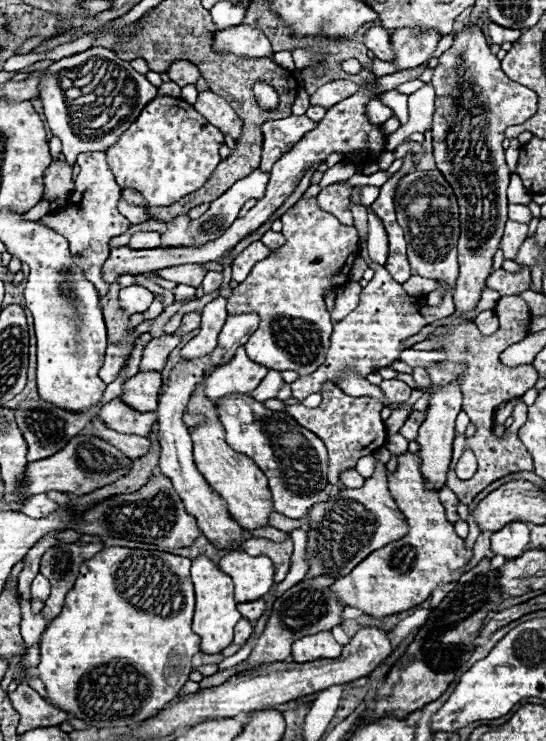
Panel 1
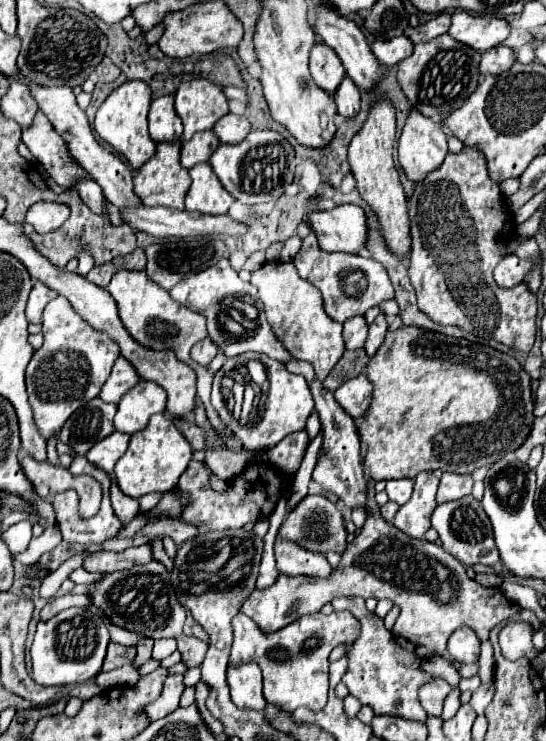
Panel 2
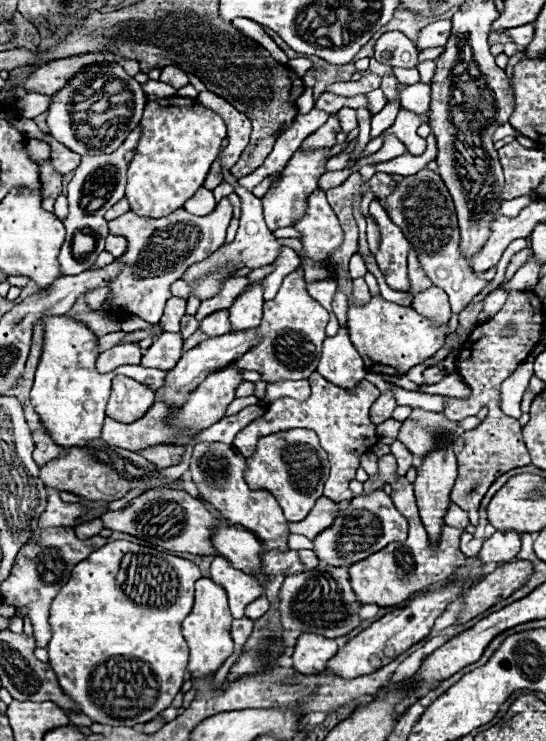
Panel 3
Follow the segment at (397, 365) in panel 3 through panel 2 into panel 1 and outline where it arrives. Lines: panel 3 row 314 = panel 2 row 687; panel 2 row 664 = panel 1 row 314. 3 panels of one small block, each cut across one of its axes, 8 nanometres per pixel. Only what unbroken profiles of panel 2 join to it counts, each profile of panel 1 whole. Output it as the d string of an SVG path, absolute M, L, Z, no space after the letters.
M376 262L370 264L370 268L376 272L374 278L368 282L366 288L360 292L360 302L344 320L334 324L334 332L330 338L330 348L326 354L326 362L312 374L296 378L292 388L292 398L304 400L312 392L320 392L322 384L336 382L336 376L344 368L356 370L360 376L368 376L380 368L390 366L400 358L402 342L410 336L416 336L424 326L428 326L426 318L416 312L416 308L410 306L410 296L404 292L402 284L394 282L394 278L388 274L388 270Z

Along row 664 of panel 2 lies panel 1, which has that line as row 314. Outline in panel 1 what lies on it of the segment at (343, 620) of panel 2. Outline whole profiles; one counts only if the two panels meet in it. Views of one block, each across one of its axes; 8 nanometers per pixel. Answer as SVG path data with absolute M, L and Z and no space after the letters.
M300 198L286 214L280 218L284 224L282 234L286 236L286 244L278 248L278 256L270 256L258 262L248 278L232 288L232 296L228 296L228 314L242 314L242 312L258 312L260 326L244 344L246 354L256 364L266 364L266 368L274 370L294 370L300 376L314 372L326 358L330 334L332 334L332 320L328 316L324 304L324 290L326 288L340 288L350 278L350 268L358 256L358 232L354 226L344 226L338 222L336 216L318 208L316 198Z

